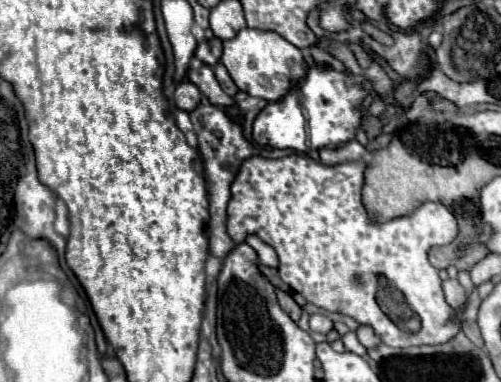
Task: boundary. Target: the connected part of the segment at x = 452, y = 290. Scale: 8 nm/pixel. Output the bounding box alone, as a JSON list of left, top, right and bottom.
[443,279,465,307]

